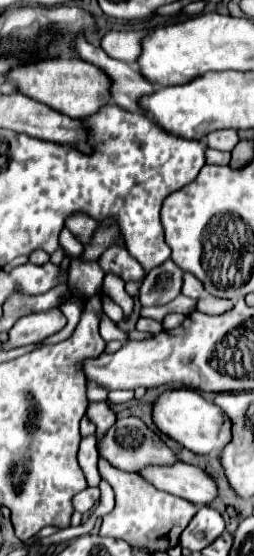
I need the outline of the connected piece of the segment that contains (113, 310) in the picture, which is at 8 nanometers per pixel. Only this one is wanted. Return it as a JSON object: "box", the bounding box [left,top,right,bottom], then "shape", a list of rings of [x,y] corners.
{"box":[101,293,123,323],"shape":[[[107,293],[101,295],[101,303],[103,303],[103,311],[105,311],[105,315],[107,315],[113,323],[121,321],[121,317],[123,317],[123,309],[121,309],[121,307],[119,307]]]}

